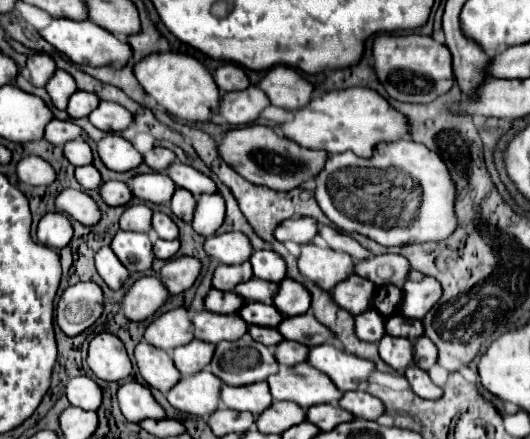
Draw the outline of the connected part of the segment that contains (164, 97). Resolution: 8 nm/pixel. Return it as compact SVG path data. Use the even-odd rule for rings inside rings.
M154 52L134 66L134 76L148 96L152 96L166 112L192 122L204 122L218 108L220 90L212 74L194 58L180 52Z

